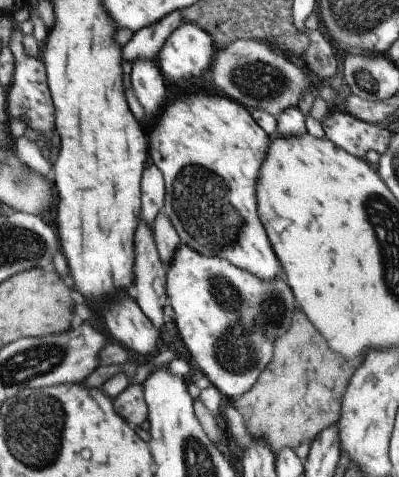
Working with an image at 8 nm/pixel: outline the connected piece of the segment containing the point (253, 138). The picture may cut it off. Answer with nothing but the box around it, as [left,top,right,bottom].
[148,91,282,281]

